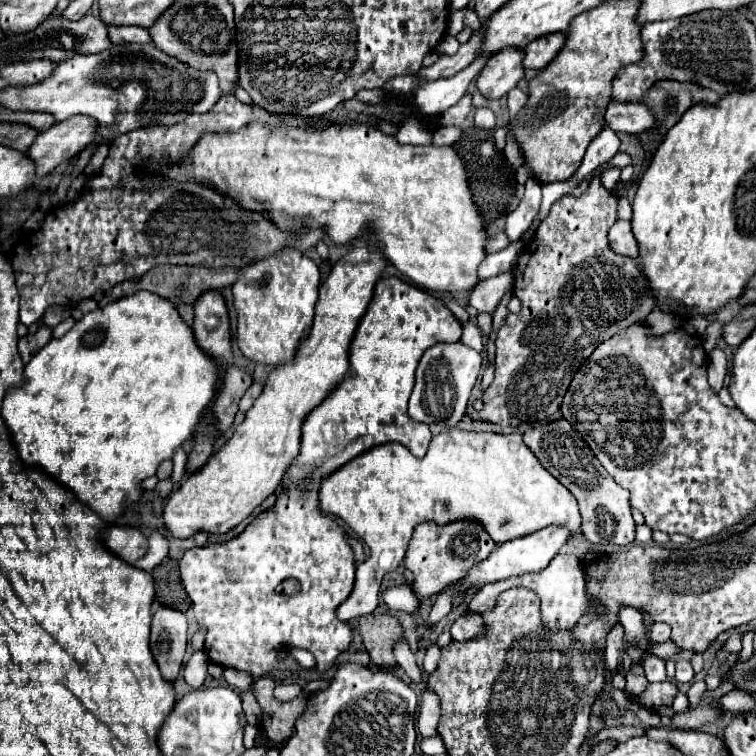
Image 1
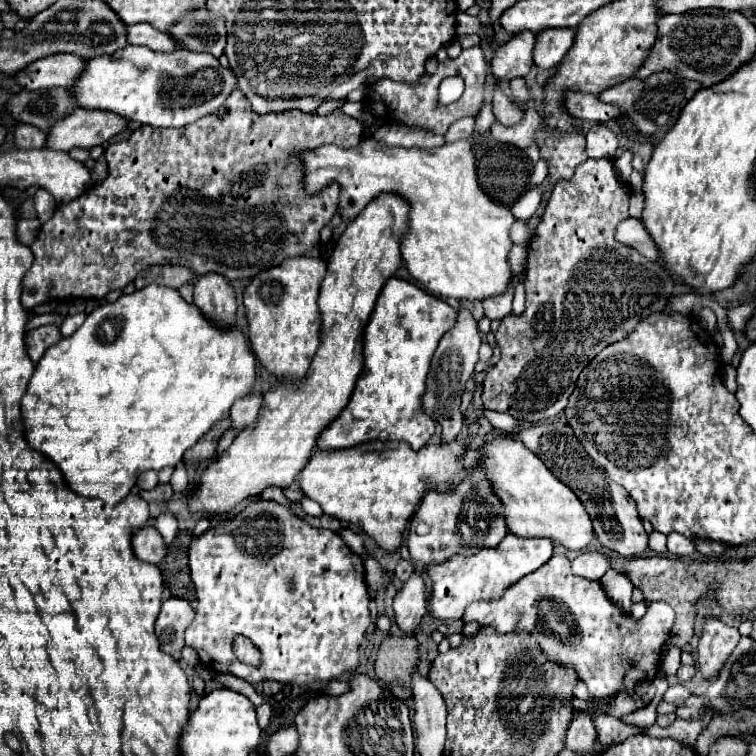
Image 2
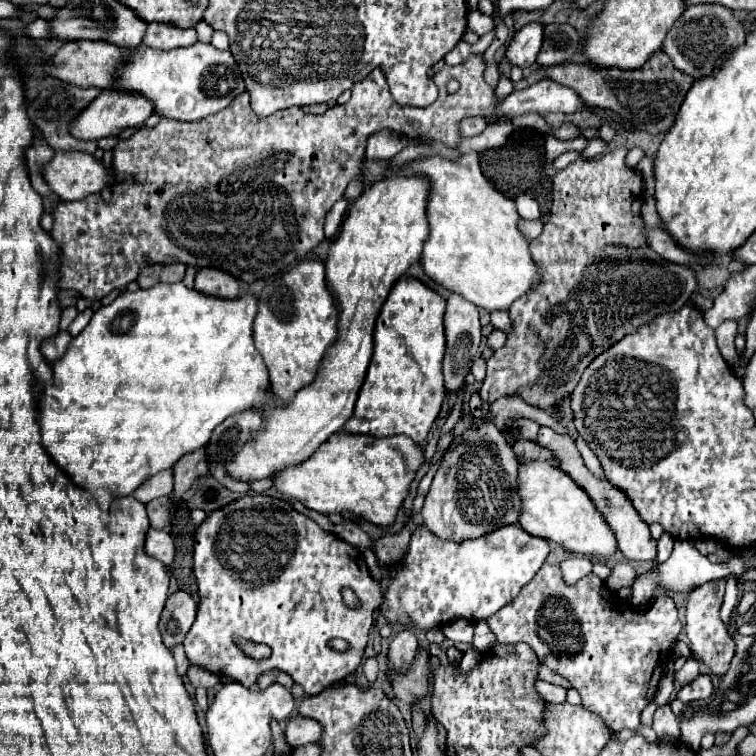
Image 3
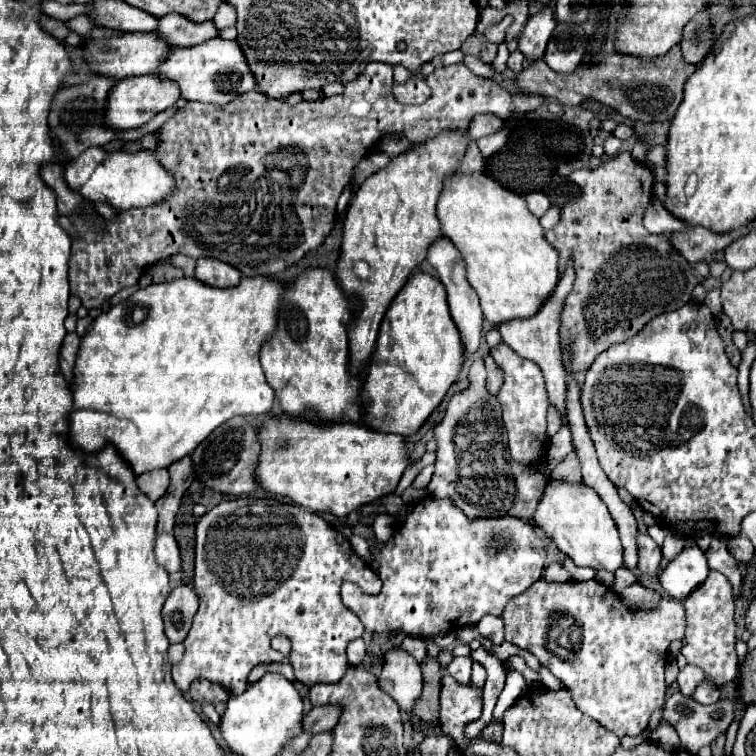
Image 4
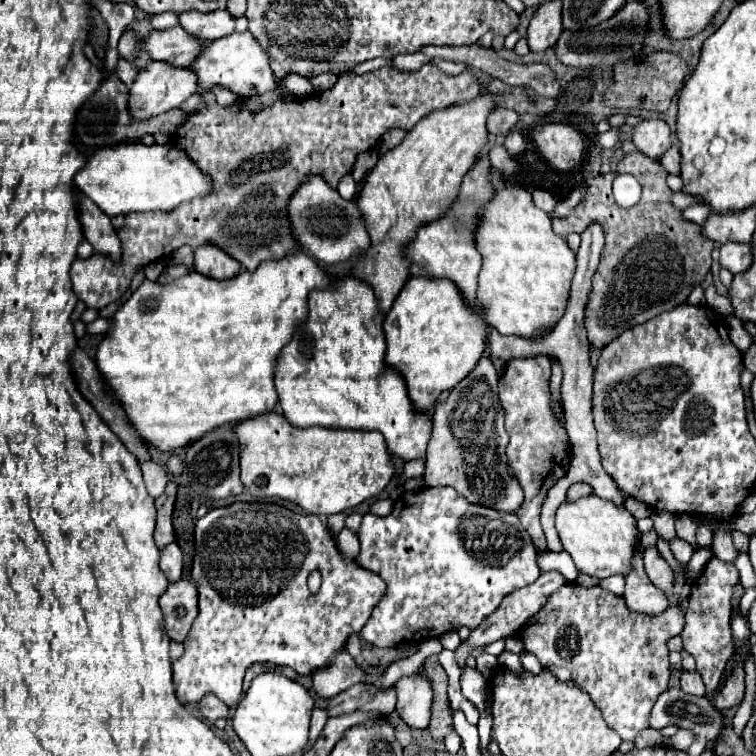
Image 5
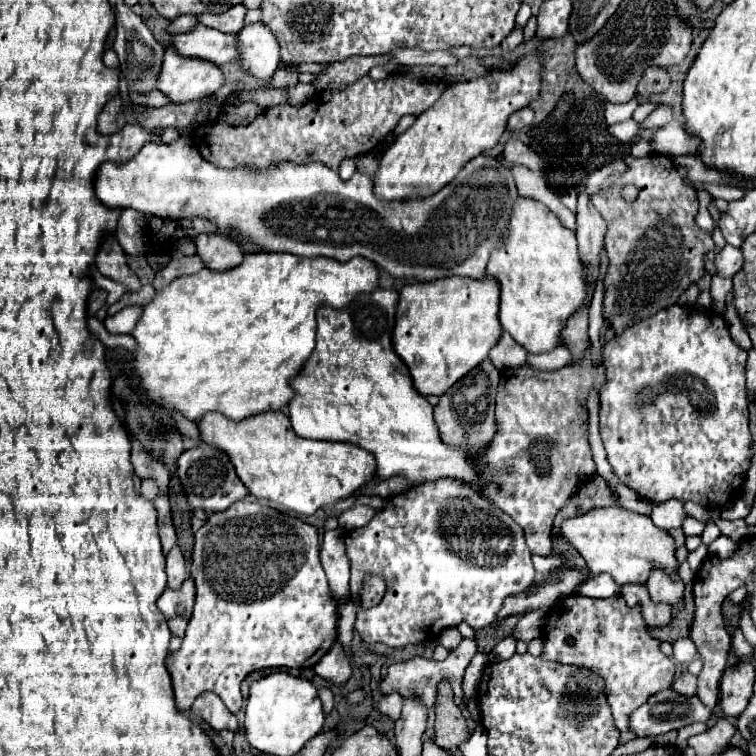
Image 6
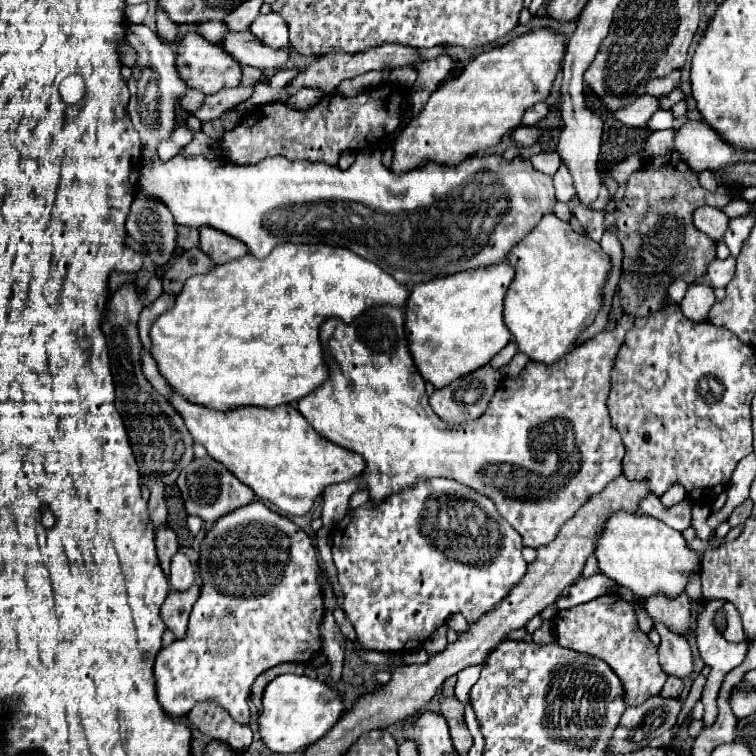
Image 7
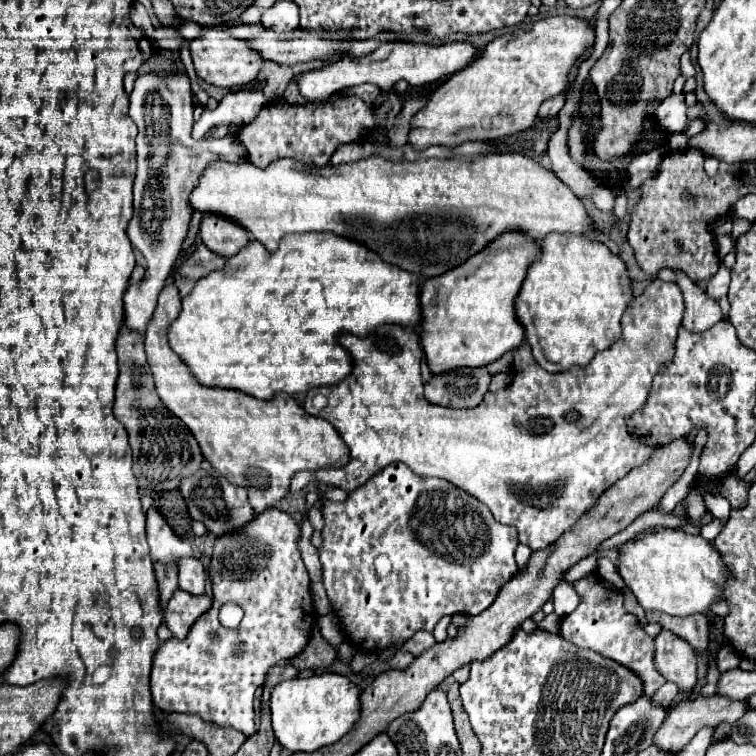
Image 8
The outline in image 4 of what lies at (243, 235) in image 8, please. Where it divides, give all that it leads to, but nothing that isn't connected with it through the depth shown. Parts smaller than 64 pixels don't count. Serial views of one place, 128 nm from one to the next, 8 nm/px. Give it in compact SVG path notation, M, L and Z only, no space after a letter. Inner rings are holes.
M198 258L196 260L196 278L208 286L230 288L236 286L242 278L238 268L230 268L230 264L222 264L214 258Z

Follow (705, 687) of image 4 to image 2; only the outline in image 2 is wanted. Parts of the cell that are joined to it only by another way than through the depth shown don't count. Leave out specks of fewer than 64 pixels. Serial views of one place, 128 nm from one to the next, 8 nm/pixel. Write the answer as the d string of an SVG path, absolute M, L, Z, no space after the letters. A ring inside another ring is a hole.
M678 684L678 686L668 688L662 698L664 698L666 702L672 702L674 706L680 706L688 696L690 696L690 690L688 690L684 684Z

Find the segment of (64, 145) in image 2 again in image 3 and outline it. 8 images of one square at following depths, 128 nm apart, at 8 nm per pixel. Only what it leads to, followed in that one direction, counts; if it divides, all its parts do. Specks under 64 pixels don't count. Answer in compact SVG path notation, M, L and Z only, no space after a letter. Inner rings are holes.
M110 88L102 90L98 98L74 120L70 132L80 140L100 140L106 136L118 136L126 128L142 126L148 116L154 114L154 106L146 100L146 96L126 96L126 92L110 92Z

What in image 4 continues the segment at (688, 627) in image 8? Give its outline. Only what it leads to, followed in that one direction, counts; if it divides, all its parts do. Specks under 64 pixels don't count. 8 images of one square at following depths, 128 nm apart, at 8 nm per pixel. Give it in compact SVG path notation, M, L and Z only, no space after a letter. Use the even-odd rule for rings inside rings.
M638 534L638 554L640 554L638 560L640 572L648 576L656 576L662 564L662 550L658 548L658 544L646 534Z

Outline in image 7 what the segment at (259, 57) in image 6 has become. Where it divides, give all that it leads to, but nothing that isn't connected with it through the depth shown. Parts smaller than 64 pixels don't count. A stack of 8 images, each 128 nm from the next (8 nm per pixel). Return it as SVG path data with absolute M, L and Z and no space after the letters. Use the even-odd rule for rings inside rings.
M268 12L268 14L260 14L252 26L250 26L252 34L256 34L262 42L266 42L272 48L284 48L288 46L288 28L286 28L286 20L282 20L282 16L278 16L278 12Z

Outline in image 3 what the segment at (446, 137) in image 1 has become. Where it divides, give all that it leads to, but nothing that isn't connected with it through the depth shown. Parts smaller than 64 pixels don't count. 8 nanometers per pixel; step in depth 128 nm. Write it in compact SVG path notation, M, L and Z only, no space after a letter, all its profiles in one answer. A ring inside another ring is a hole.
M466 118L460 124L460 132L462 136L478 136L480 132L484 132L486 126L488 126L486 118Z

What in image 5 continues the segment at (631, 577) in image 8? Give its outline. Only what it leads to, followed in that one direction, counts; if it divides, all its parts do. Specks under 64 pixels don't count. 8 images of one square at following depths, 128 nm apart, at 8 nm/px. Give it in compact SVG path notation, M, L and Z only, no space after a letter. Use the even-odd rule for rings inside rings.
M586 496L572 504L562 502L556 512L556 530L564 550L572 556L576 568L600 580L612 574L626 576L630 572L634 552L640 546L642 536L634 514L598 496Z

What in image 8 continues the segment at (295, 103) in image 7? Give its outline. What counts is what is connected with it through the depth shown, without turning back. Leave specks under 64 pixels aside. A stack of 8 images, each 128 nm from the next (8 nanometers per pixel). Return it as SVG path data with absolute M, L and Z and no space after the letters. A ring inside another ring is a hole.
M392 40L392 42L380 42L380 46L360 58L354 56L344 56L336 62L330 62L318 70L302 72L292 78L292 82L298 86L300 94L308 98L310 102L320 102L326 100L330 94L348 88L348 86L358 86L358 84L374 84L380 90L390 90L394 82L406 80L410 86L426 86L444 80L446 76L452 76L454 72L466 68L474 60L474 56L482 54L482 48L478 48L472 42L466 40L454 40L448 44L424 44L424 42L410 42L410 40Z

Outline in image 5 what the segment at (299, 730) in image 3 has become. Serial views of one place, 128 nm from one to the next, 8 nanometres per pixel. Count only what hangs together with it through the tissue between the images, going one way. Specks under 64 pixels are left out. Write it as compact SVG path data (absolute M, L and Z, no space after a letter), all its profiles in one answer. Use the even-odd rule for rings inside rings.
M354 684L350 690L344 690L340 692L338 696L334 696L328 704L328 716L342 716L342 714L350 714L354 710L376 710L376 712L382 712L384 716L390 716L394 712L394 702L396 702L396 688L390 686L388 690L386 688L378 688L374 684Z

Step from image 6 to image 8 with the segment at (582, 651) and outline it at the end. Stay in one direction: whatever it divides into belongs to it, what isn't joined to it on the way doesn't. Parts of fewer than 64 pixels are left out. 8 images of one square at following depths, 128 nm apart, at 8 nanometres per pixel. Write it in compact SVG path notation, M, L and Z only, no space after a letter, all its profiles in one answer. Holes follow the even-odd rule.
M590 572L588 576L574 582L574 588L580 596L580 604L574 612L562 618L560 624L560 636L568 642L576 644L578 648L590 648L606 658L612 658L620 662L622 666L636 672L644 682L644 694L652 696L666 680L660 676L660 672L654 668L652 656L654 656L654 642L652 638L640 628L636 616L628 614L622 606L622 592L610 590L604 586L596 572Z

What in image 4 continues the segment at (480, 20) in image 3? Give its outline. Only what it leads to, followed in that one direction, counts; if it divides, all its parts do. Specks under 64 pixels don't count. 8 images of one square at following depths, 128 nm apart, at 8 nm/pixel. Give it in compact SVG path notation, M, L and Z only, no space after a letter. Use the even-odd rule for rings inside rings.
M506 16L500 24L490 26L490 28L484 32L484 36L486 36L492 44L502 44L502 42L504 42L504 32L506 32L506 28L510 26L510 22L512 22L512 18Z

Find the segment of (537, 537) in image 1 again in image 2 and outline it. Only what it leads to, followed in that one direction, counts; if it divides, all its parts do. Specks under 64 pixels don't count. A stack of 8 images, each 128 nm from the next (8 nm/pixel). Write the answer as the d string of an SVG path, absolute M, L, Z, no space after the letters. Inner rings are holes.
M506 534L498 548L480 548L474 556L452 556L442 564L430 564L424 572L430 580L428 616L432 620L460 620L466 608L478 600L498 600L512 584L538 570L552 556L554 542L548 538L520 538Z

